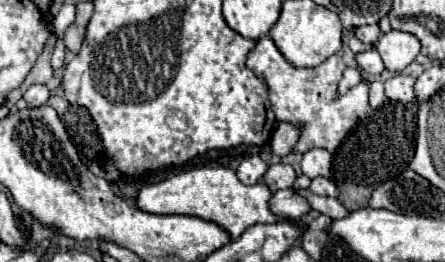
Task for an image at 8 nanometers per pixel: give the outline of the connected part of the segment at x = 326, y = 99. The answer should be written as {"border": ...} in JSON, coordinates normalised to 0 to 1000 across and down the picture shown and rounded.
{"border":[[[587,141],[578,156],[578,179],[560,202],[555,256],[564,256],[587,302],[596,302],[618,447],[636,469],[654,469],[676,500],[672,538],[658,561],[658,584],[681,592],[708,561],[753,584],[753,569],[766,553],[780,508],[802,477],[802,462],[825,454],[838,424],[825,378],[829,332],[820,309],[789,332],[775,363],[757,355],[757,324],[775,263],[775,240],[762,210],[744,210],[703,263],[667,263],[631,210],[631,195],[604,141]]]}

